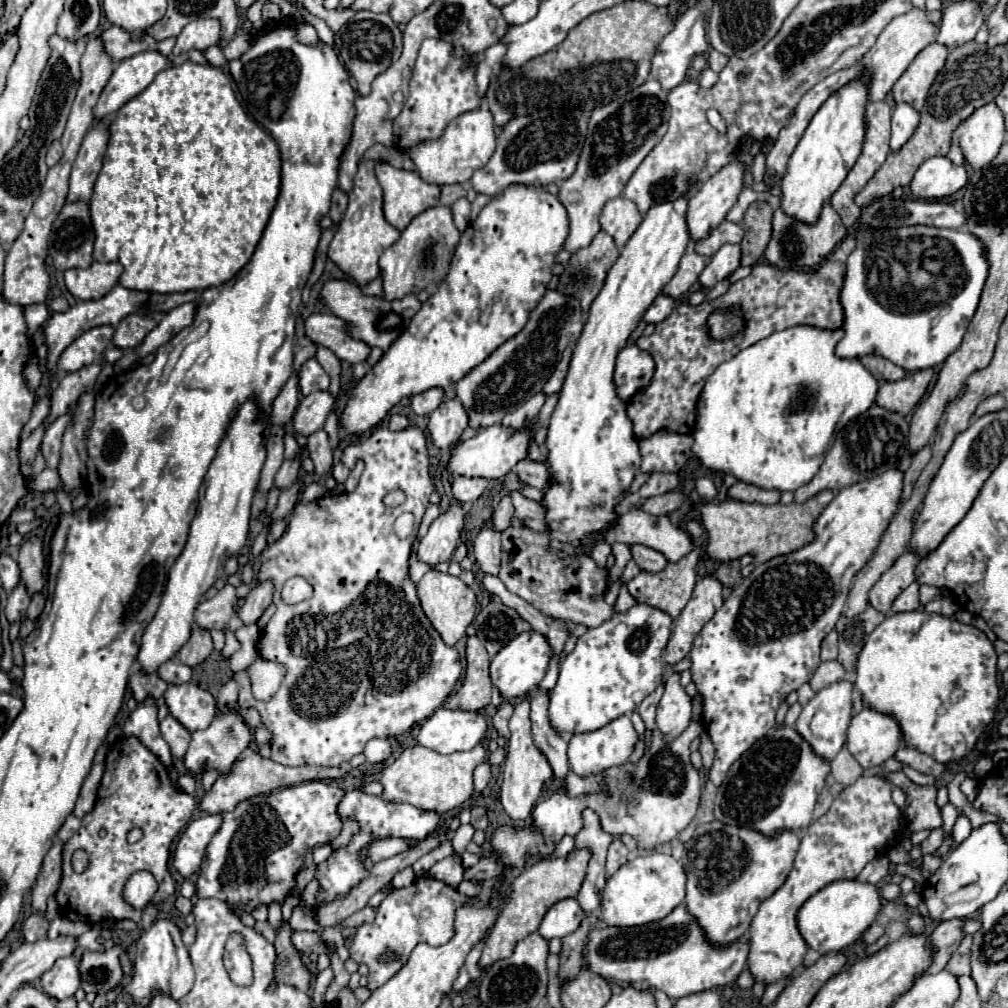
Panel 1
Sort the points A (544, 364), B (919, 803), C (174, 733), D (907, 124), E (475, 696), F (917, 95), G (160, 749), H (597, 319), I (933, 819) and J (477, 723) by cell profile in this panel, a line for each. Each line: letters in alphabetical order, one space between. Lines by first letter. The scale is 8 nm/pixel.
A
B I
C
D
E
F
G
H
J

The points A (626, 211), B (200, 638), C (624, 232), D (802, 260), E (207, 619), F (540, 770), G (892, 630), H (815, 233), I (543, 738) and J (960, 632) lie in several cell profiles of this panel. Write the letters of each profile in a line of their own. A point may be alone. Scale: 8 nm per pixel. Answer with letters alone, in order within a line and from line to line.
A C
B
D H
E
F
G J
I

